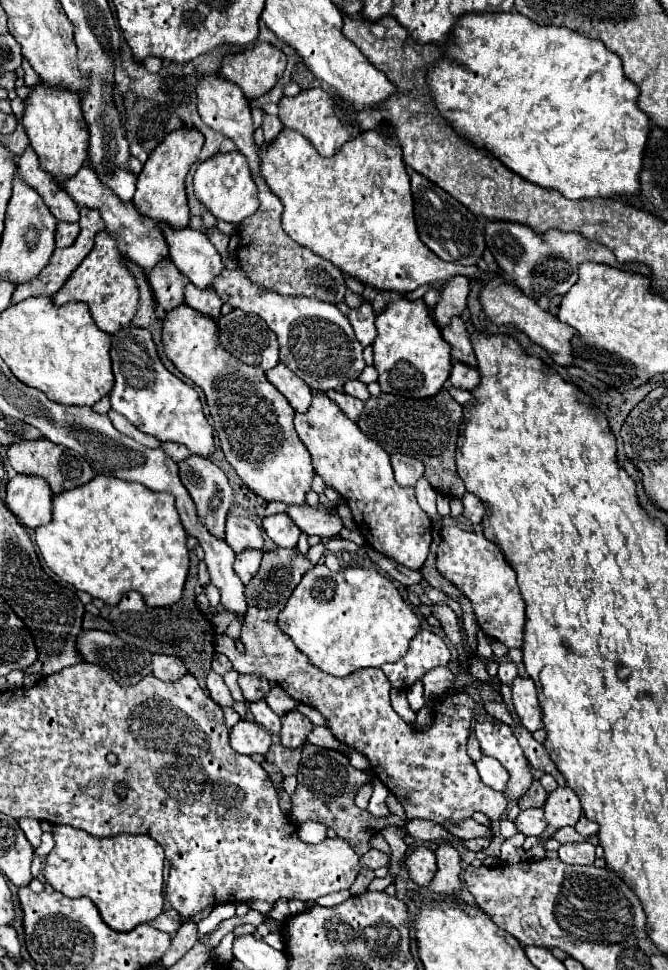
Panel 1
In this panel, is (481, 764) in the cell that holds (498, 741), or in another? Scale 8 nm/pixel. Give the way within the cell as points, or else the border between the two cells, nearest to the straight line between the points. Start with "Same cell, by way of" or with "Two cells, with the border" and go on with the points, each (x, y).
Two cells, with the border (483, 756), (488, 756), (497, 759), (500, 762), (500, 765), (502, 765), (503, 770), (507, 771), (507, 785), (503, 792)

